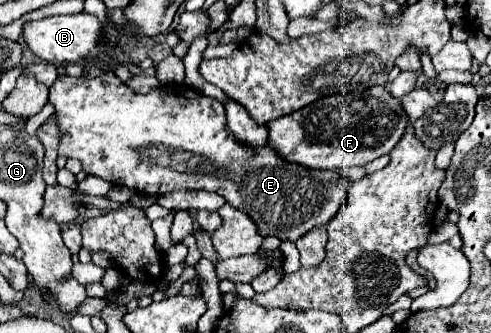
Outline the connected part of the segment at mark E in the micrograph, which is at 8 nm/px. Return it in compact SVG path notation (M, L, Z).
M113 73L79 79L59 77L51 87L49 101L55 107L63 133L59 153L77 157L83 163L83 171L87 175L149 195L163 195L179 189L219 193L231 207L243 211L253 219L253 223L257 223L261 237L271 235L281 241L295 243L311 229L329 223L343 207L345 195L349 191L349 181L343 171L307 169L297 163L283 161L281 155L269 147L269 143L257 149L237 143L227 127L223 103L201 95L193 87L163 85L149 91L147 95L141 95L131 91Z

